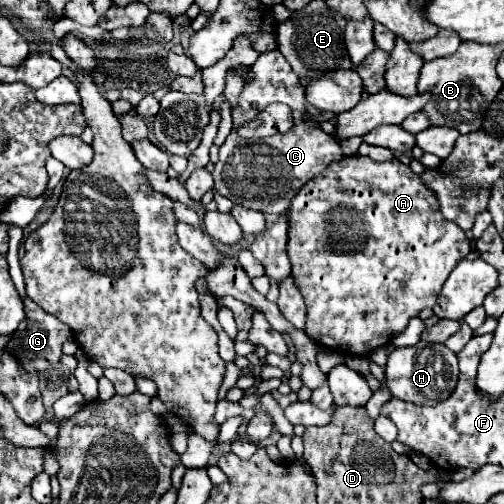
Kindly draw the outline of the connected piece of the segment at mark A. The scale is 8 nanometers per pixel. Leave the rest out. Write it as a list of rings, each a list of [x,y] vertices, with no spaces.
[[[350,155],[332,161],[324,175],[316,175],[296,193],[286,215],[292,279],[308,311],[306,335],[314,343],[346,355],[368,357],[378,347],[386,347],[394,335],[408,327],[412,317],[418,317],[426,307],[434,307],[448,271],[470,253],[464,231],[440,215],[436,197],[398,159],[378,163],[364,155]]]

